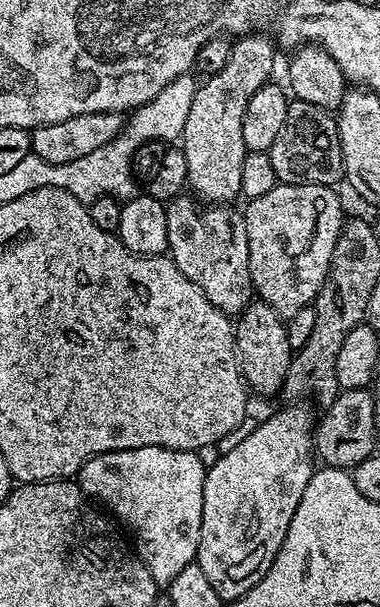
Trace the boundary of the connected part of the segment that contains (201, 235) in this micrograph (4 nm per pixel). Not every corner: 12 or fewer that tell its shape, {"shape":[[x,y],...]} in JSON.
{"shape":[[166,204],[169,257],[214,307],[253,301],[243,211]]}

